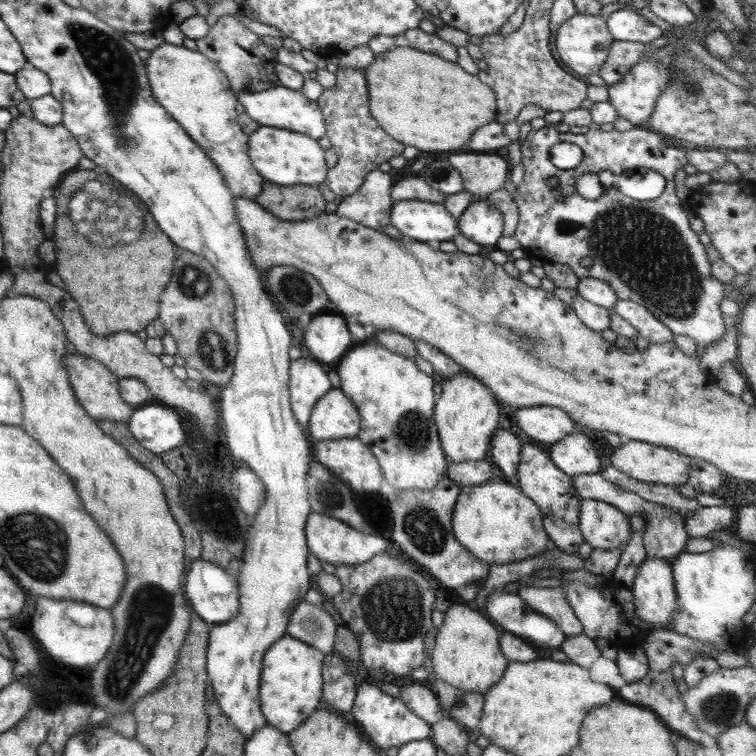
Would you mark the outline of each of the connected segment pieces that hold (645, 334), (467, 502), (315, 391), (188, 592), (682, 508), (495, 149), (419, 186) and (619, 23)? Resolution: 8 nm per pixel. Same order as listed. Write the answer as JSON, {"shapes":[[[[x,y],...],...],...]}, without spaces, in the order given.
{"shapes":[[[[617,299],[611,311],[626,320],[635,328],[639,336],[645,338],[649,343],[672,342],[672,332],[663,326],[663,323],[659,322],[659,319],[655,318],[645,307],[629,300]]],[[[499,479],[461,487],[451,514],[451,531],[464,549],[489,566],[533,558],[549,544],[537,506],[517,486]]],[[[305,356],[291,359],[288,375],[290,409],[300,429],[307,432],[312,406],[331,389],[331,384],[319,362],[309,360],[308,356],[307,360]]],[[[200,559],[189,565],[184,580],[184,595],[189,607],[204,623],[210,626],[222,625],[235,618],[239,610],[239,591],[236,577],[224,572],[219,565]]],[[[613,465],[599,470],[598,473],[607,482],[622,490],[631,492],[649,503],[678,511],[681,515],[692,515],[697,508],[701,507],[695,499],[689,500],[681,496],[675,487],[636,481],[617,470]]],[[[495,121],[490,122],[487,126],[481,126],[479,130],[475,130],[475,134],[471,136],[471,140],[467,140],[467,144],[462,150],[453,150],[453,153],[487,153],[487,154],[504,154],[511,141],[503,133],[503,124]]],[[[417,174],[408,177],[398,177],[394,179],[393,186],[390,188],[390,198],[394,202],[401,200],[425,201],[432,203],[442,203],[445,194],[433,190]]],[[[635,9],[615,10],[606,19],[608,32],[613,41],[627,41],[647,44],[663,34],[657,26],[649,24],[645,18],[636,14]]]]}

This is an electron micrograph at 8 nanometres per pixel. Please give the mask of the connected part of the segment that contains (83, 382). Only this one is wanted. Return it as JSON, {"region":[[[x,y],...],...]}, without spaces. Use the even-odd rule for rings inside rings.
{"region":[[[69,354],[64,358],[64,365],[75,398],[89,418],[92,418],[95,422],[97,420],[111,420],[119,423],[127,422],[134,408],[123,402],[118,391],[119,378],[111,374],[111,371],[107,370],[106,366],[103,366],[98,360],[83,355]]]}

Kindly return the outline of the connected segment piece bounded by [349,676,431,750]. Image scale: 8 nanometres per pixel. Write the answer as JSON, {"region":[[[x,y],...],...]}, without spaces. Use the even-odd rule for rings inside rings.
{"region":[[[363,676],[358,678],[356,683],[354,703],[349,711],[353,720],[359,724],[359,728],[367,734],[367,738],[375,746],[386,750],[391,746],[399,748],[402,744],[412,740],[429,738],[431,726],[427,721],[415,716],[399,697],[391,697],[391,695],[383,693]]]}

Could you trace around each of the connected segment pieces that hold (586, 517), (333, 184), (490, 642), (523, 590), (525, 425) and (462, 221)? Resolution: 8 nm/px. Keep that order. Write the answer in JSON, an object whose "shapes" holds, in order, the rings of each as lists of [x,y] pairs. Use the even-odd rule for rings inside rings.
{"shapes":[[[[579,498],[578,530],[593,549],[624,548],[632,532],[627,517],[605,502]]],[[[361,68],[337,69],[335,85],[323,92],[316,100],[325,125],[324,135],[327,136],[331,150],[337,155],[337,162],[328,168],[324,180],[325,186],[336,197],[346,197],[355,194],[361,186],[365,175],[377,169],[381,162],[387,162],[391,157],[401,155],[403,144],[391,140],[389,135],[379,128],[376,120],[371,118],[368,109],[368,94]]],[[[453,603],[447,607],[435,644],[430,653],[433,673],[430,680],[442,680],[465,692],[484,695],[503,676],[508,660],[501,654],[499,632],[483,614],[465,604]]],[[[519,586],[518,598],[535,612],[551,619],[565,637],[582,634],[582,624],[567,604],[562,588],[536,588]]],[[[554,406],[521,407],[514,412],[514,417],[515,424],[523,434],[530,436],[534,442],[542,442],[547,446],[572,432],[580,431],[580,426]]],[[[483,199],[471,201],[457,221],[460,233],[480,247],[494,246],[502,235],[502,212],[493,203]]]]}

